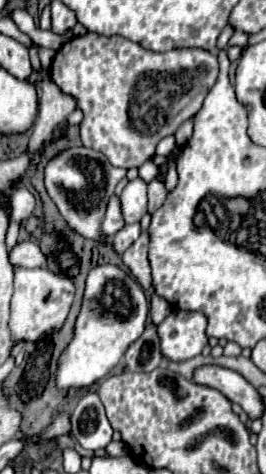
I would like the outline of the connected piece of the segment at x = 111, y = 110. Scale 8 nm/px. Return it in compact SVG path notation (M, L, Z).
M87 32L85 36L75 36L75 38L71 38L69 42L65 42L65 44L61 46L61 50L55 54L53 64L51 64L51 78L53 78L53 82L55 82L65 94L75 96L79 108L81 108L83 114L85 114L85 118L83 118L83 122L81 122L81 140L83 140L83 146L105 154L105 156L109 158L109 162L111 162L113 166L119 166L119 168L133 168L133 166L137 168L137 166L141 166L145 160L149 160L149 158L155 154L155 146L157 146L157 142L159 142L161 138L175 134L175 130L177 130L185 120L193 118L193 116L199 112L199 108L201 108L201 104L203 104L207 92L213 88L213 84L215 84L215 80L217 80L217 74L219 74L217 56L211 54L211 52L207 52L207 50L201 50L201 48L185 48L185 50L171 50L171 52L159 54L159 52L151 52L151 50L141 48L137 42L129 42L127 38L121 38L121 36L101 36L101 34L93 34L93 32Z

